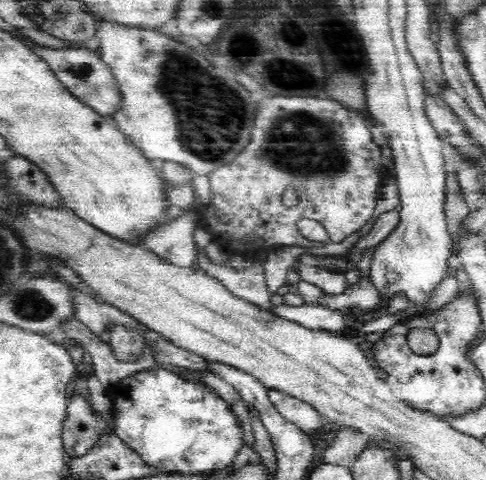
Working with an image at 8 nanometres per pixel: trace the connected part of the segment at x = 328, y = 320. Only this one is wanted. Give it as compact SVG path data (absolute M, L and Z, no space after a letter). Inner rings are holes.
M316 305L277 306L269 310L284 320L296 323L313 331L326 331L329 333L340 333L344 326L344 315L341 310L328 310Z

